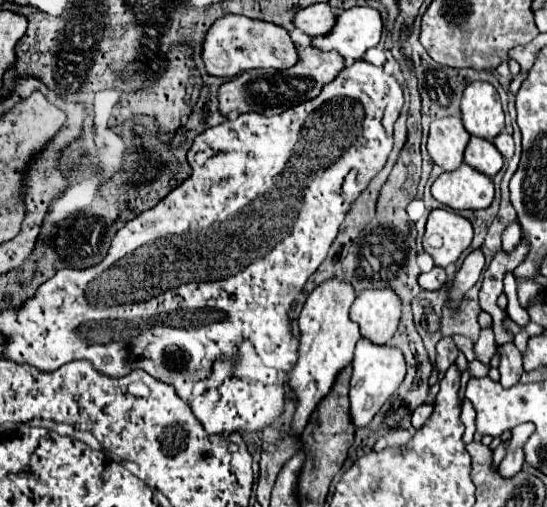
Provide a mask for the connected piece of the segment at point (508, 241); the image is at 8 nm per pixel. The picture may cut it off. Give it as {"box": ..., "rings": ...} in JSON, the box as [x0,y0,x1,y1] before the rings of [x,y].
{"box":[503,222,521,254],"rings":[[[513,222],[505,232],[503,232],[503,250],[509,254],[513,252],[521,242],[521,228],[517,222]]]}

